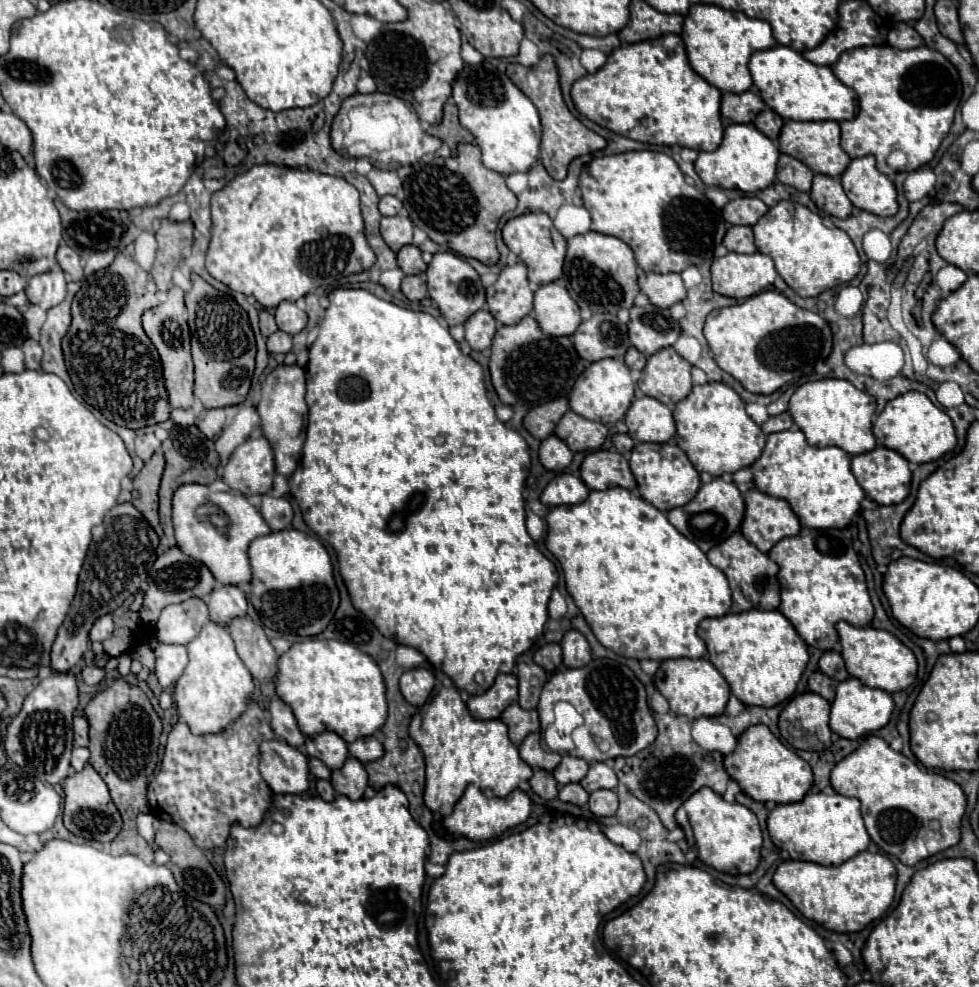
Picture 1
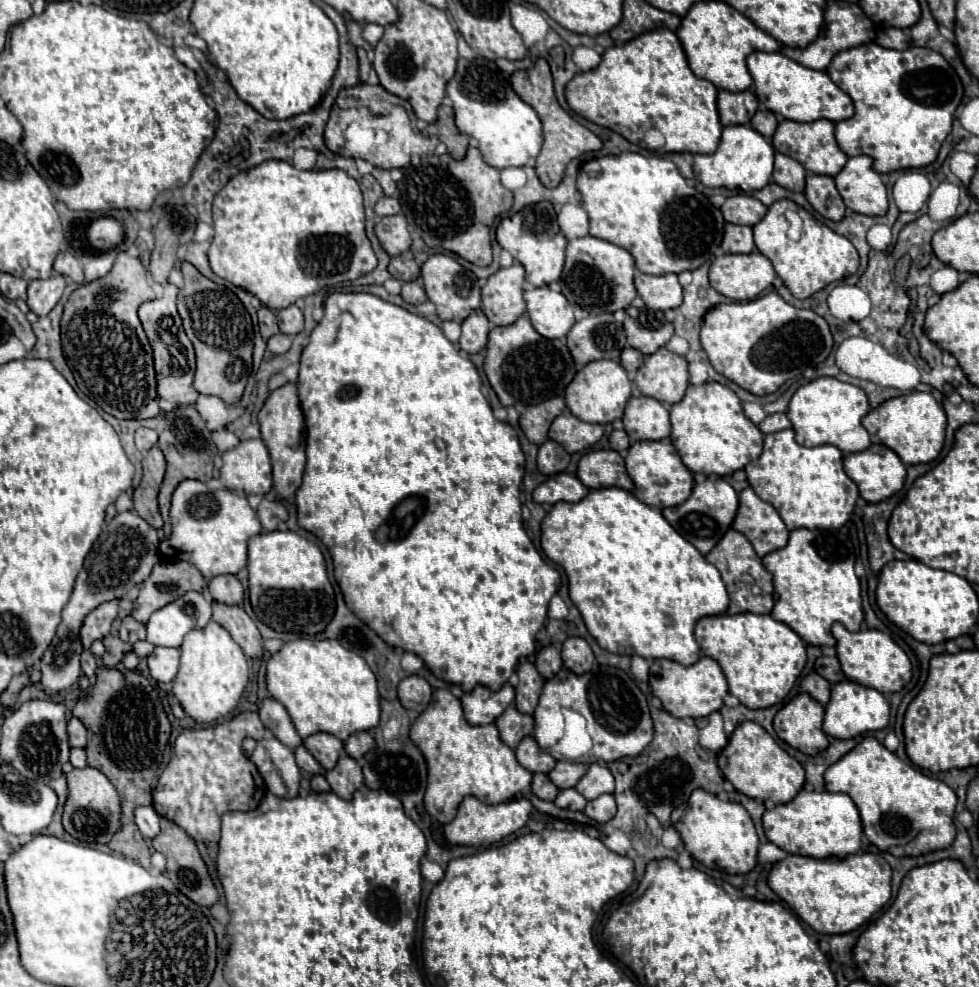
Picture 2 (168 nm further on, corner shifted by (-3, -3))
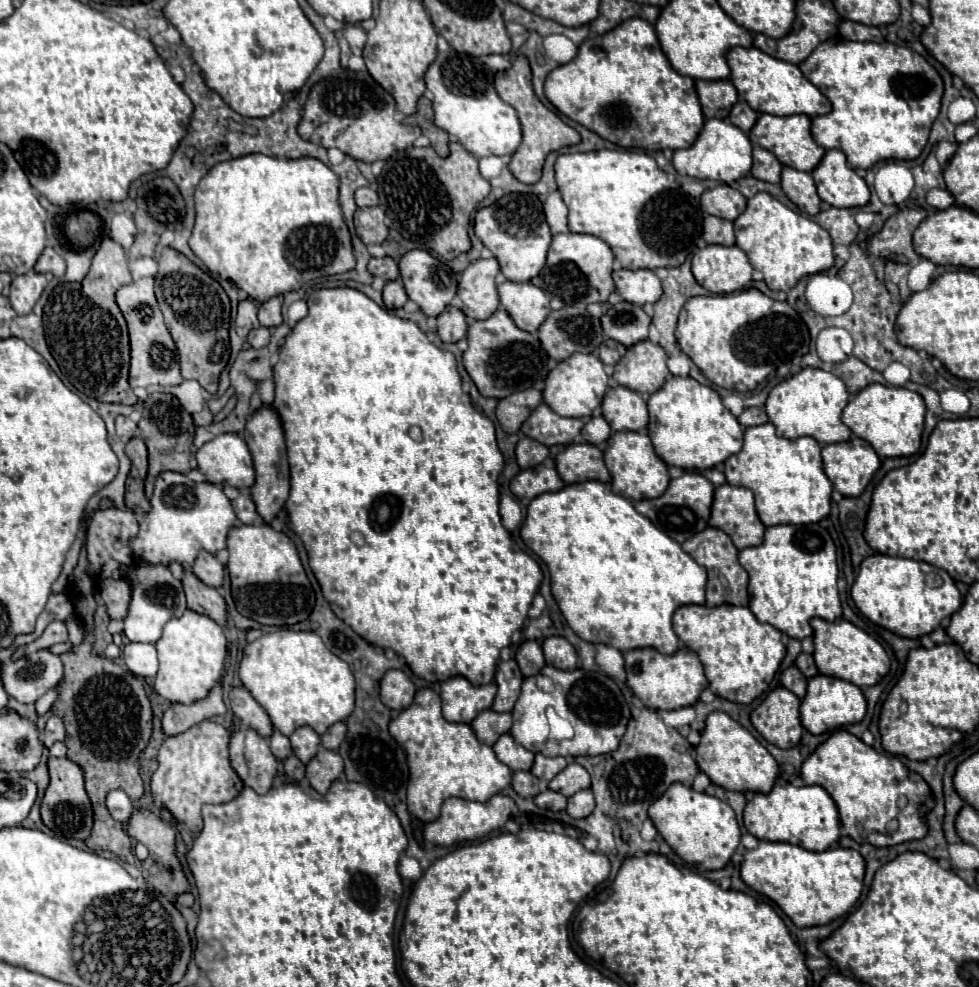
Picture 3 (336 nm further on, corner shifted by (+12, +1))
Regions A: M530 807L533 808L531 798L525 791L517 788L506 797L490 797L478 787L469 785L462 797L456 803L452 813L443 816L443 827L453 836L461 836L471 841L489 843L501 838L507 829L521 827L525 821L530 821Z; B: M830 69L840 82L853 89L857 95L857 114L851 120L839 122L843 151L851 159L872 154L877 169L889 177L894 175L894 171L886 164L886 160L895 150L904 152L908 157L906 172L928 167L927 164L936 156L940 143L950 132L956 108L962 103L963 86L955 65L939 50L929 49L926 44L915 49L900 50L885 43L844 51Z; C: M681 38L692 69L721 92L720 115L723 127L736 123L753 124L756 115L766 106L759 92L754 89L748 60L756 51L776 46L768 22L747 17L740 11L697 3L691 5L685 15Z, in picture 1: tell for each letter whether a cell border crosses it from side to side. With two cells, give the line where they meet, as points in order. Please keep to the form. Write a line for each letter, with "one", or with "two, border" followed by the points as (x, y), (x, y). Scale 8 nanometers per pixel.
A: one
B: one
C: two, border (753, 89), (742, 92), (724, 91), (721, 93)

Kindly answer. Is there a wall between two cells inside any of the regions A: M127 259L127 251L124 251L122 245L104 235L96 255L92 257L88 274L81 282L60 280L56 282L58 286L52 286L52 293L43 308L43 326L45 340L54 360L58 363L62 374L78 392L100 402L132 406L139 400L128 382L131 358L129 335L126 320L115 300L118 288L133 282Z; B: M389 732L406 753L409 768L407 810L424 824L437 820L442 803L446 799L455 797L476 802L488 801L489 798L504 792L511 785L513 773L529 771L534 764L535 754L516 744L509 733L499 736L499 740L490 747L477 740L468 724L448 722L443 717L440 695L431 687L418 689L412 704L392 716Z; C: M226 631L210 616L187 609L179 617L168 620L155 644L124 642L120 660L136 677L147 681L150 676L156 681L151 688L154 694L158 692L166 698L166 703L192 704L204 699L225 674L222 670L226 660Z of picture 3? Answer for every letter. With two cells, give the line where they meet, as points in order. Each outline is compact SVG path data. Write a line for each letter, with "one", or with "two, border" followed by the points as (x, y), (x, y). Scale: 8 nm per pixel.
A: one
B: two, border (490, 747), (495, 755), (513, 772)
C: two, border (155, 644), (158, 669), (153, 679)

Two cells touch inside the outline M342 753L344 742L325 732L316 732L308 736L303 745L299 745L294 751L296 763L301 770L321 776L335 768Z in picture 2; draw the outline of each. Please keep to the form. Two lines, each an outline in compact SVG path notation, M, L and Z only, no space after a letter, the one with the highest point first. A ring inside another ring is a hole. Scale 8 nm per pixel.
M316 732L304 739L303 745L325 771L335 768L340 756L344 753L344 742L337 736Z
M299 745L297 748L295 748L294 754L296 763L299 765L301 770L308 772L311 775L325 776L325 769L323 769L323 766L321 766L321 764L315 760L311 752L307 751L305 746Z

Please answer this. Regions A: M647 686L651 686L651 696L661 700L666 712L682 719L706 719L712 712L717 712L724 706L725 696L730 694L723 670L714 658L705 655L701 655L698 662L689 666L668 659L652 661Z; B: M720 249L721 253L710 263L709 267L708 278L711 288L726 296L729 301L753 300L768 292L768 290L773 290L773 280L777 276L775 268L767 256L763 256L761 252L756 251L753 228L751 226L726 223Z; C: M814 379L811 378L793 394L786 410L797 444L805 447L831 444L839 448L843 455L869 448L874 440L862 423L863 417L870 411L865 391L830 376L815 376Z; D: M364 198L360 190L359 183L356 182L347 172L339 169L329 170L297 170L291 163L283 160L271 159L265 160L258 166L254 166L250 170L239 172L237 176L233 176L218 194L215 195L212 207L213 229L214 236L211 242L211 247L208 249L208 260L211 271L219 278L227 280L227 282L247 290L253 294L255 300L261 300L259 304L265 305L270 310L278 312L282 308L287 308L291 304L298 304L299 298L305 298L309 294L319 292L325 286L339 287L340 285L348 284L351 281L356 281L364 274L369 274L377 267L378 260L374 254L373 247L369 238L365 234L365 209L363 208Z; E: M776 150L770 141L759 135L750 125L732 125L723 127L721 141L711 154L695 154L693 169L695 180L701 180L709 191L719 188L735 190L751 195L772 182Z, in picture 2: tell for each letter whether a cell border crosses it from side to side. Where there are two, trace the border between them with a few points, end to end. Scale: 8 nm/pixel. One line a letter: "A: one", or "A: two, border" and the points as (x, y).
A: one
B: two, border (755, 251), (747, 253), (721, 253)
C: one
D: one
E: one

